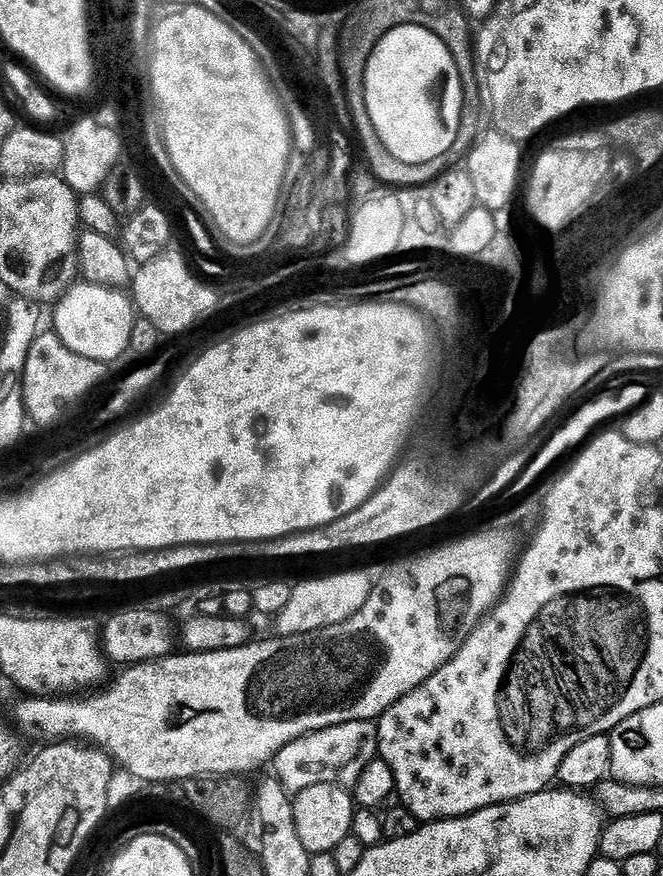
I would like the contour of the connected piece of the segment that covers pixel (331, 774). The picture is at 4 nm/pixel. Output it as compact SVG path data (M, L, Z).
M355 720L338 726L330 726L321 732L311 732L290 742L277 756L275 779L284 783L284 788L293 794L319 784L355 786L362 770L377 759L380 751L380 733L370 720Z

